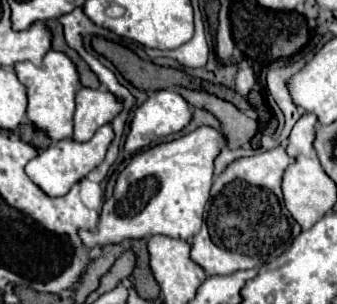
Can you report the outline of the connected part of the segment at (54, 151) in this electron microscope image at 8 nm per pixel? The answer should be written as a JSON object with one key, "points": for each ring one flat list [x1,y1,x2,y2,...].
{"points":[[105,124,101,126,95,136,87,142,75,142,73,138,65,138,65,140,59,140,55,142,53,146,41,150,27,166,25,166,25,172,27,176,49,196,63,196,71,190,71,186,75,182,79,182,81,178,85,178,93,168,97,168,103,160,105,160,105,152,109,148,109,144,113,142,113,128,111,124]]}

